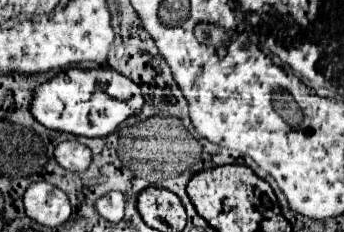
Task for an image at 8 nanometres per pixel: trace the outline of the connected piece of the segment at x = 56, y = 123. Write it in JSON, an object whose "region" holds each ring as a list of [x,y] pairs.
{"region":[[[70,68],[58,72],[52,80],[40,84],[34,90],[30,112],[32,116],[50,130],[62,130],[76,136],[108,136],[114,132],[120,122],[124,122],[134,112],[142,110],[144,98],[140,94],[140,86],[136,86],[126,76],[114,70],[80,70]]]}

